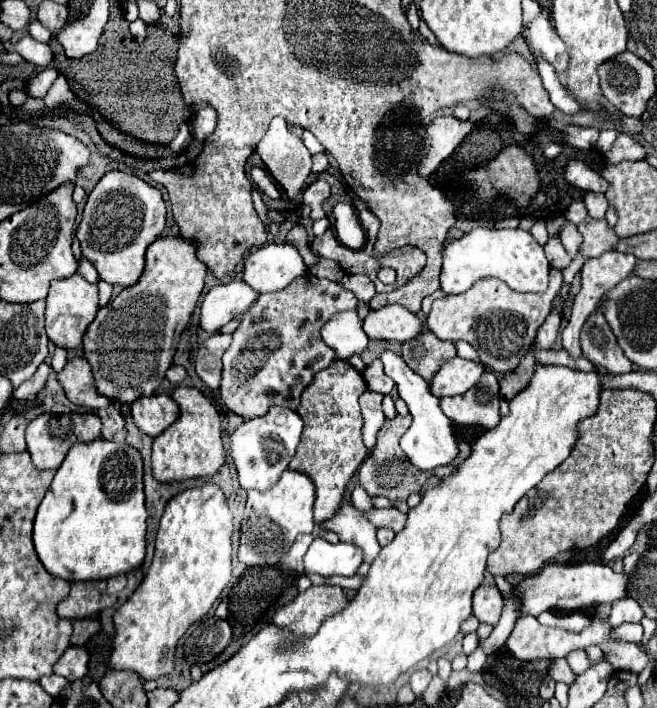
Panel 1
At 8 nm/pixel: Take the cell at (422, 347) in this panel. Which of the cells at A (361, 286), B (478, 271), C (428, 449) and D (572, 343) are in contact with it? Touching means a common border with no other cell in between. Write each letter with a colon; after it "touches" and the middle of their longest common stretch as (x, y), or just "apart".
A: apart
B: apart
C: touches (413, 370)
D: apart

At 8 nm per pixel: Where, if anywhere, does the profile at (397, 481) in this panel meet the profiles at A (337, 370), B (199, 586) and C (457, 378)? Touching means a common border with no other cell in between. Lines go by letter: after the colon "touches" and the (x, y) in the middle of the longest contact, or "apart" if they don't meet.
A: touches (360, 466)
B: apart
C: apart

